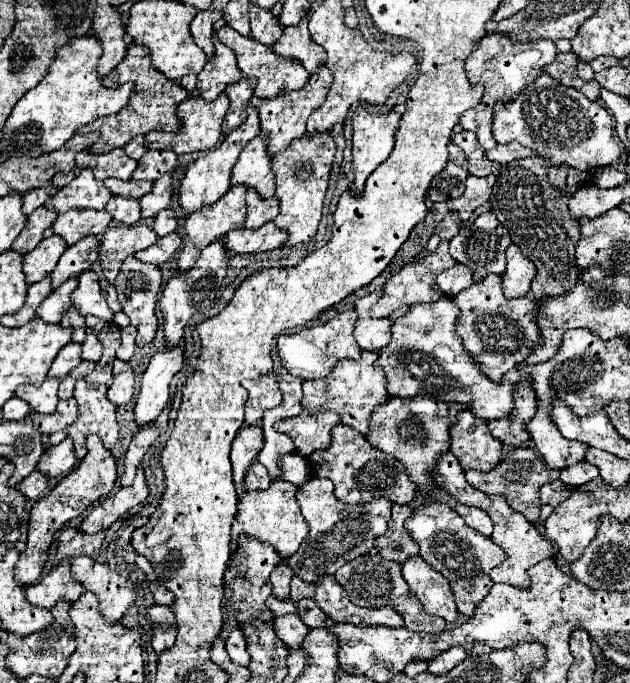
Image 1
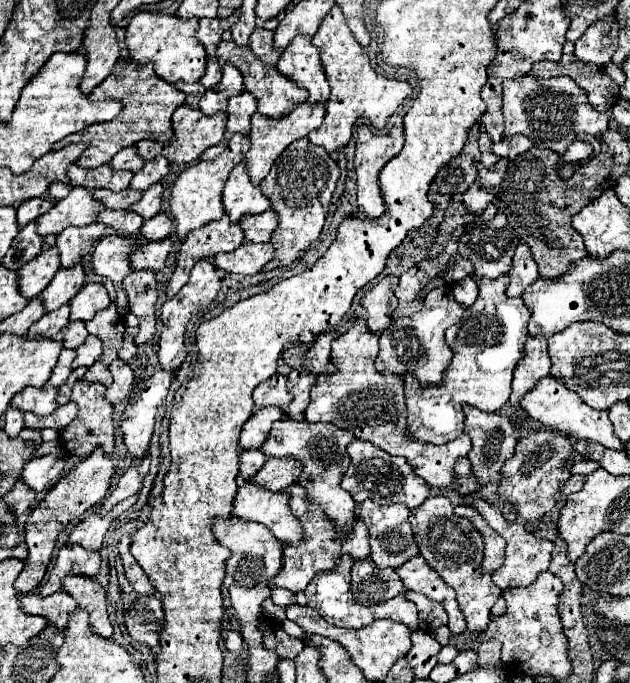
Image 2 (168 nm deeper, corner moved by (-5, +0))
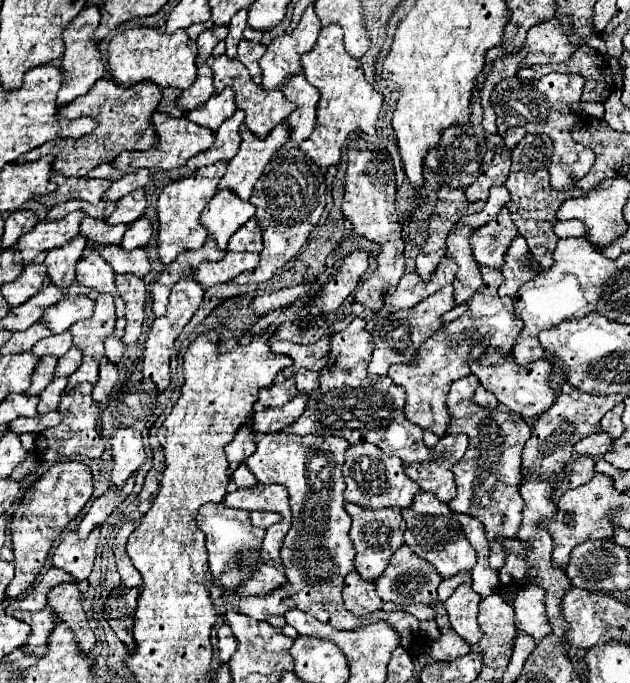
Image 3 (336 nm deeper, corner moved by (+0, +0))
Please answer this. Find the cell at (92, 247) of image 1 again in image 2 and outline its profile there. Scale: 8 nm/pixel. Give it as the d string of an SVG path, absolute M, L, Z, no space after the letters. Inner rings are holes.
M82 263L74 265L72 269L60 267L54 275L54 281L50 281L48 289L44 289L44 293L40 293L40 297L46 305L46 313L68 303L78 293L78 289L84 285L84 277L86 277L86 271L84 271Z

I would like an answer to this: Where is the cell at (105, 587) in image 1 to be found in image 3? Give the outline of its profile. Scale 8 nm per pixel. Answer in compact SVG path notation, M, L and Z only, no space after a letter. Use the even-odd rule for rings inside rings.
M61 583L53 587L47 595L47 607L55 613L59 621L67 623L69 629L73 629L81 653L89 653L95 647L95 635L89 629L89 623L81 609L81 597L77 585Z

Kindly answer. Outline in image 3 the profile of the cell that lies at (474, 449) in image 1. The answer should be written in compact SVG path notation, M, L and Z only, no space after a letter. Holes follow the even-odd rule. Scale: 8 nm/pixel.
M473 375L459 379L451 385L447 395L447 409L449 409L449 427L447 433L465 433L469 439L469 449L465 455L451 467L455 483L457 483L457 497L449 503L451 511L465 513L477 517L487 533L491 555L489 563L493 571L503 569L507 547L501 545L497 537L515 539L519 525L521 525L521 511L525 507L523 497L519 495L521 483L521 451L525 441L531 437L531 427L527 421L515 413L499 411L499 409L485 409L473 401L475 389L479 381Z

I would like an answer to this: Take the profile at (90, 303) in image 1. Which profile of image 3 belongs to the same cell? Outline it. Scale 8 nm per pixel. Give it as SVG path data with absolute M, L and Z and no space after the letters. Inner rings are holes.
M77 295L77 297L67 297L51 305L43 317L41 323L45 323L51 333L63 333L67 331L75 321L87 319L93 313L93 301L89 297Z

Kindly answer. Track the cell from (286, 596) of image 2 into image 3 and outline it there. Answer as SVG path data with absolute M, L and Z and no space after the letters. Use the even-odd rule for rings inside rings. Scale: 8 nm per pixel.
M263 435L257 441L257 451L245 461L255 479L263 485L279 483L289 493L291 505L291 529L283 539L281 565L285 569L287 581L283 587L275 589L265 597L243 597L239 601L239 611L257 621L267 621L273 615L285 615L289 609L299 609L321 623L329 623L335 629L357 629L371 625L375 621L385 621L391 625L401 639L403 649L419 639L419 621L407 611L375 611L367 617L355 617L343 607L341 589L345 575L353 571L355 549L349 539L351 517L343 509L343 455L349 443L343 437L321 437L321 435Z

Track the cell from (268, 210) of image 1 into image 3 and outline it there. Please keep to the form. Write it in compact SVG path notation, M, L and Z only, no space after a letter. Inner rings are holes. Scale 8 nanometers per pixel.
M255 219L247 221L231 239L229 239L229 251L251 251L261 253L261 229Z

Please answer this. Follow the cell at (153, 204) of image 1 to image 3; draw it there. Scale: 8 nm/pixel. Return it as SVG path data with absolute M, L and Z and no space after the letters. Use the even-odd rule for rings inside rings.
M137 189L135 193L129 193L127 197L117 201L117 209L111 213L111 217L105 219L105 223L109 223L109 225L119 225L119 223L129 225L143 215L145 207L147 207L145 191Z

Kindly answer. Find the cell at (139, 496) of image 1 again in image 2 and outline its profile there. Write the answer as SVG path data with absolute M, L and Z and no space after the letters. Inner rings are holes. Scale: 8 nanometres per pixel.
M90 513L86 519L82 519L74 531L70 533L68 543L78 543L84 549L100 549L102 545L102 537L108 531L112 523L110 513L108 515L100 515L100 513Z

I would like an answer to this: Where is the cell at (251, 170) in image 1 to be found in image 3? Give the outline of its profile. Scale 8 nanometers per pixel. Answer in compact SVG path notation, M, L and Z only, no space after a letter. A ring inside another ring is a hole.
M219 191L201 213L201 225L205 225L207 235L217 241L221 251L227 251L229 237L243 227L255 215L255 207L249 201L239 199L231 191Z

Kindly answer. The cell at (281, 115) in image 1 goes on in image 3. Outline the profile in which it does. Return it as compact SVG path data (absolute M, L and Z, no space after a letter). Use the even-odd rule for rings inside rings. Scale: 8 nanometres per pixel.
M281 123L265 139L257 139L253 133L249 133L245 125L241 125L239 129L241 129L239 153L229 161L225 175L217 185L217 191L231 189L237 197L247 201L251 197L253 185L257 183L269 159L283 143L287 143L289 127L287 123Z

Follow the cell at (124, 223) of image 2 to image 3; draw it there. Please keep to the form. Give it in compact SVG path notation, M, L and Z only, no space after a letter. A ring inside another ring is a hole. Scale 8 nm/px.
M85 217L81 223L81 235L97 245L119 245L125 229L125 225L107 225L93 217Z

